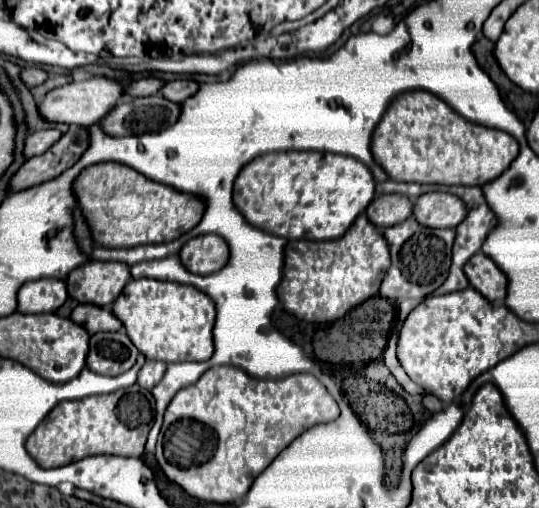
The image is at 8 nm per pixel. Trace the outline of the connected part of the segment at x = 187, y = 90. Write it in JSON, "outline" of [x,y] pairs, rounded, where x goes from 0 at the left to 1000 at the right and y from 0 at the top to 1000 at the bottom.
{"outline":[[[321,157],[321,161],[310,161],[295,185],[302,193],[314,193],[314,197],[325,197],[325,201],[340,201],[347,197],[351,189],[358,189],[358,181],[369,173],[369,165],[362,157]]]}

